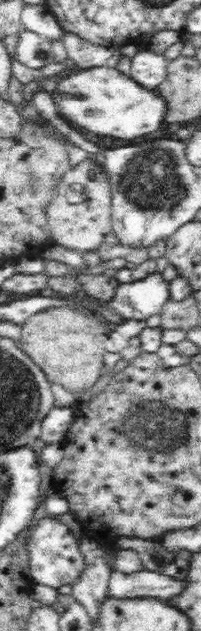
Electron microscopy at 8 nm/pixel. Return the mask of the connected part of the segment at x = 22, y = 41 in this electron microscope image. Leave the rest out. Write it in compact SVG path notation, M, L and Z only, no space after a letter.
M30 30L23 31L16 44L16 58L29 68L43 68L55 62L51 40Z

